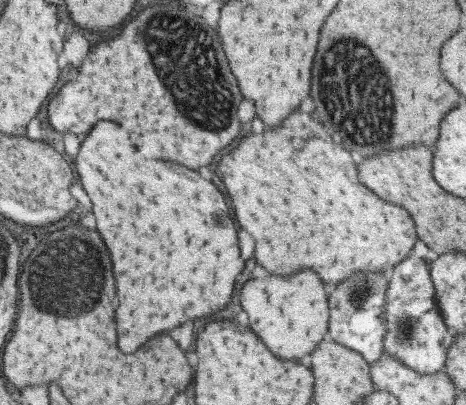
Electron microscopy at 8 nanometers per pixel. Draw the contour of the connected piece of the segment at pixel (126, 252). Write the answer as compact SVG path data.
M128 152L128 156L134 158L128 158L128 174L126 178L118 178L116 192L92 192L90 186L86 186L96 178L106 180L106 162L100 158L100 154L94 160L84 158L84 162L78 166L84 190L94 202L96 230L100 230L100 236L104 238L114 262L114 278L120 300L120 306L116 308L118 346L124 354L136 352L156 334L174 330L188 320L200 320L204 316L216 314L218 310L224 310L234 292L236 278L244 268L244 260L240 258L238 250L236 224L228 214L224 196L212 182L204 180L194 170L172 162L144 160L138 158L136 152Z

